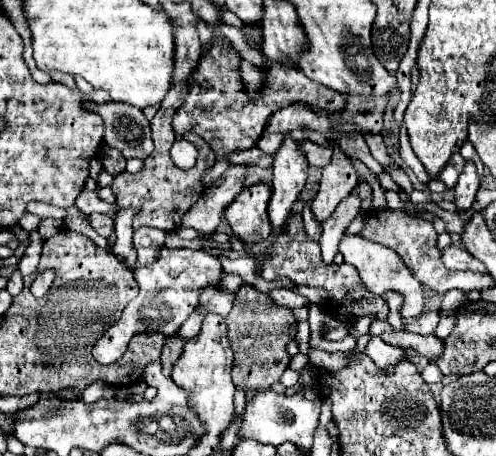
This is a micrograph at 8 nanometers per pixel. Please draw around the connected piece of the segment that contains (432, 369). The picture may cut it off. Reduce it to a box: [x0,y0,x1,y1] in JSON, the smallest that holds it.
[421,363,443,383]

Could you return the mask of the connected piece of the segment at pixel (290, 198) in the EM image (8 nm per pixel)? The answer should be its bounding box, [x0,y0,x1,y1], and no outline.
[269,137,307,233]

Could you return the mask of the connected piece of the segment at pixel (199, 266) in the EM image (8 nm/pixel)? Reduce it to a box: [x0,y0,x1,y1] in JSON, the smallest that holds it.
[93,245,223,363]

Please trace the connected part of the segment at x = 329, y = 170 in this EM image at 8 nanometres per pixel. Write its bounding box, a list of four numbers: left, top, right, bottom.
[311,145,357,223]

